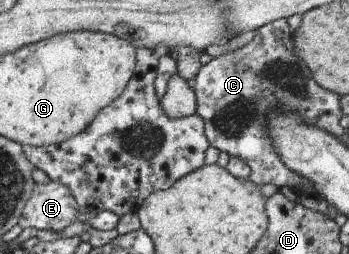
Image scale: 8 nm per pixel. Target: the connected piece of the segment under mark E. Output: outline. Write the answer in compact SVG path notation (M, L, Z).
M50 181L48 184L34 183L32 196L28 198L28 202L26 202L26 206L21 212L18 226L23 229L32 226L35 230L60 231L77 220L78 209L76 199L65 184L54 181Z

